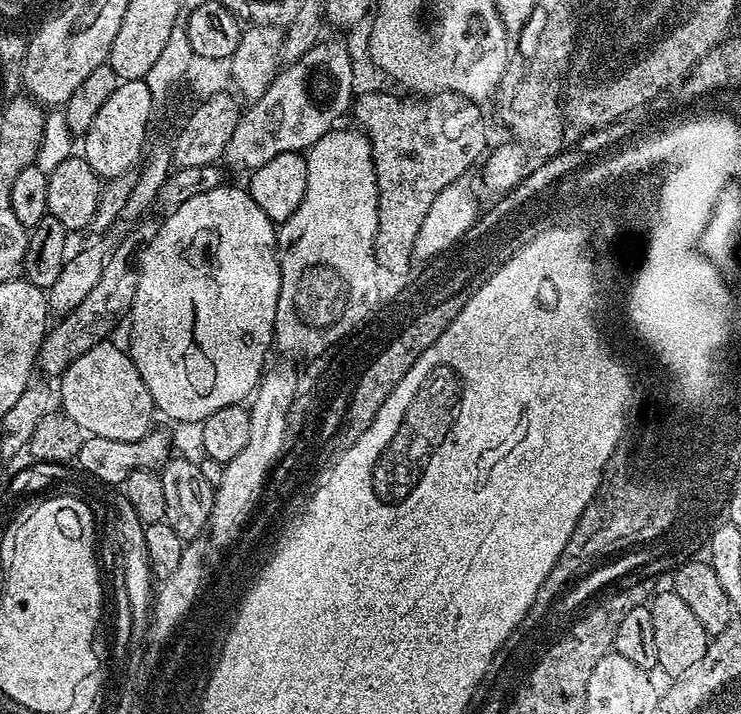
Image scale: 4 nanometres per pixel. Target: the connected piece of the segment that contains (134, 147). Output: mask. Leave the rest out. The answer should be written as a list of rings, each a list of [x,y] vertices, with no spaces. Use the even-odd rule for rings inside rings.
[[[125,80],[102,102],[102,110],[94,114],[94,122],[90,122],[90,130],[82,134],[84,149],[82,155],[97,176],[127,176],[141,163],[145,155],[144,139],[148,136],[148,123],[152,120],[154,105],[146,82],[142,80]]]

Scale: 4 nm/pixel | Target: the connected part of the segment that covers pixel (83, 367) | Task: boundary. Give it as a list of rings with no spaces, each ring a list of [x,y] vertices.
[[[112,343],[95,344],[60,373],[58,404],[88,436],[110,438],[114,442],[136,442],[153,427],[154,405],[131,355]]]

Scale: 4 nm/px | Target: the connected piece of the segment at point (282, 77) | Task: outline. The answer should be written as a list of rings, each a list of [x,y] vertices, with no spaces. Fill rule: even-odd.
[[[336,38],[330,39],[327,43],[318,43],[315,48],[306,51],[296,61],[289,63],[287,66],[281,67],[280,71],[276,73],[274,82],[270,82],[270,86],[266,90],[266,94],[262,94],[262,98],[251,101],[241,111],[240,121],[238,126],[234,126],[234,134],[230,134],[230,142],[226,142],[226,150],[222,157],[223,163],[228,163],[230,167],[236,172],[244,172],[243,174],[251,174],[256,169],[266,166],[266,162],[270,162],[270,158],[278,158],[278,154],[286,154],[287,152],[298,152],[301,154],[307,153],[310,146],[314,146],[314,142],[318,142],[318,138],[322,138],[322,134],[332,131],[341,123],[340,120],[351,109],[354,99],[354,91],[352,92],[352,56],[339,44]]]

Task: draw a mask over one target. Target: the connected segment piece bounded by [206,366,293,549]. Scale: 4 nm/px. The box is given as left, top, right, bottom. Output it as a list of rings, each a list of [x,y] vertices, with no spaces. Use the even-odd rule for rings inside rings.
[[[272,366],[272,374],[264,380],[260,397],[251,397],[248,408],[248,437],[246,446],[230,462],[224,465],[222,482],[214,486],[212,513],[206,529],[211,547],[224,548],[235,545],[241,533],[248,527],[258,507],[258,501],[265,489],[269,473],[276,468],[286,450],[282,446],[284,414],[292,395],[293,378],[291,372],[277,371]]]

